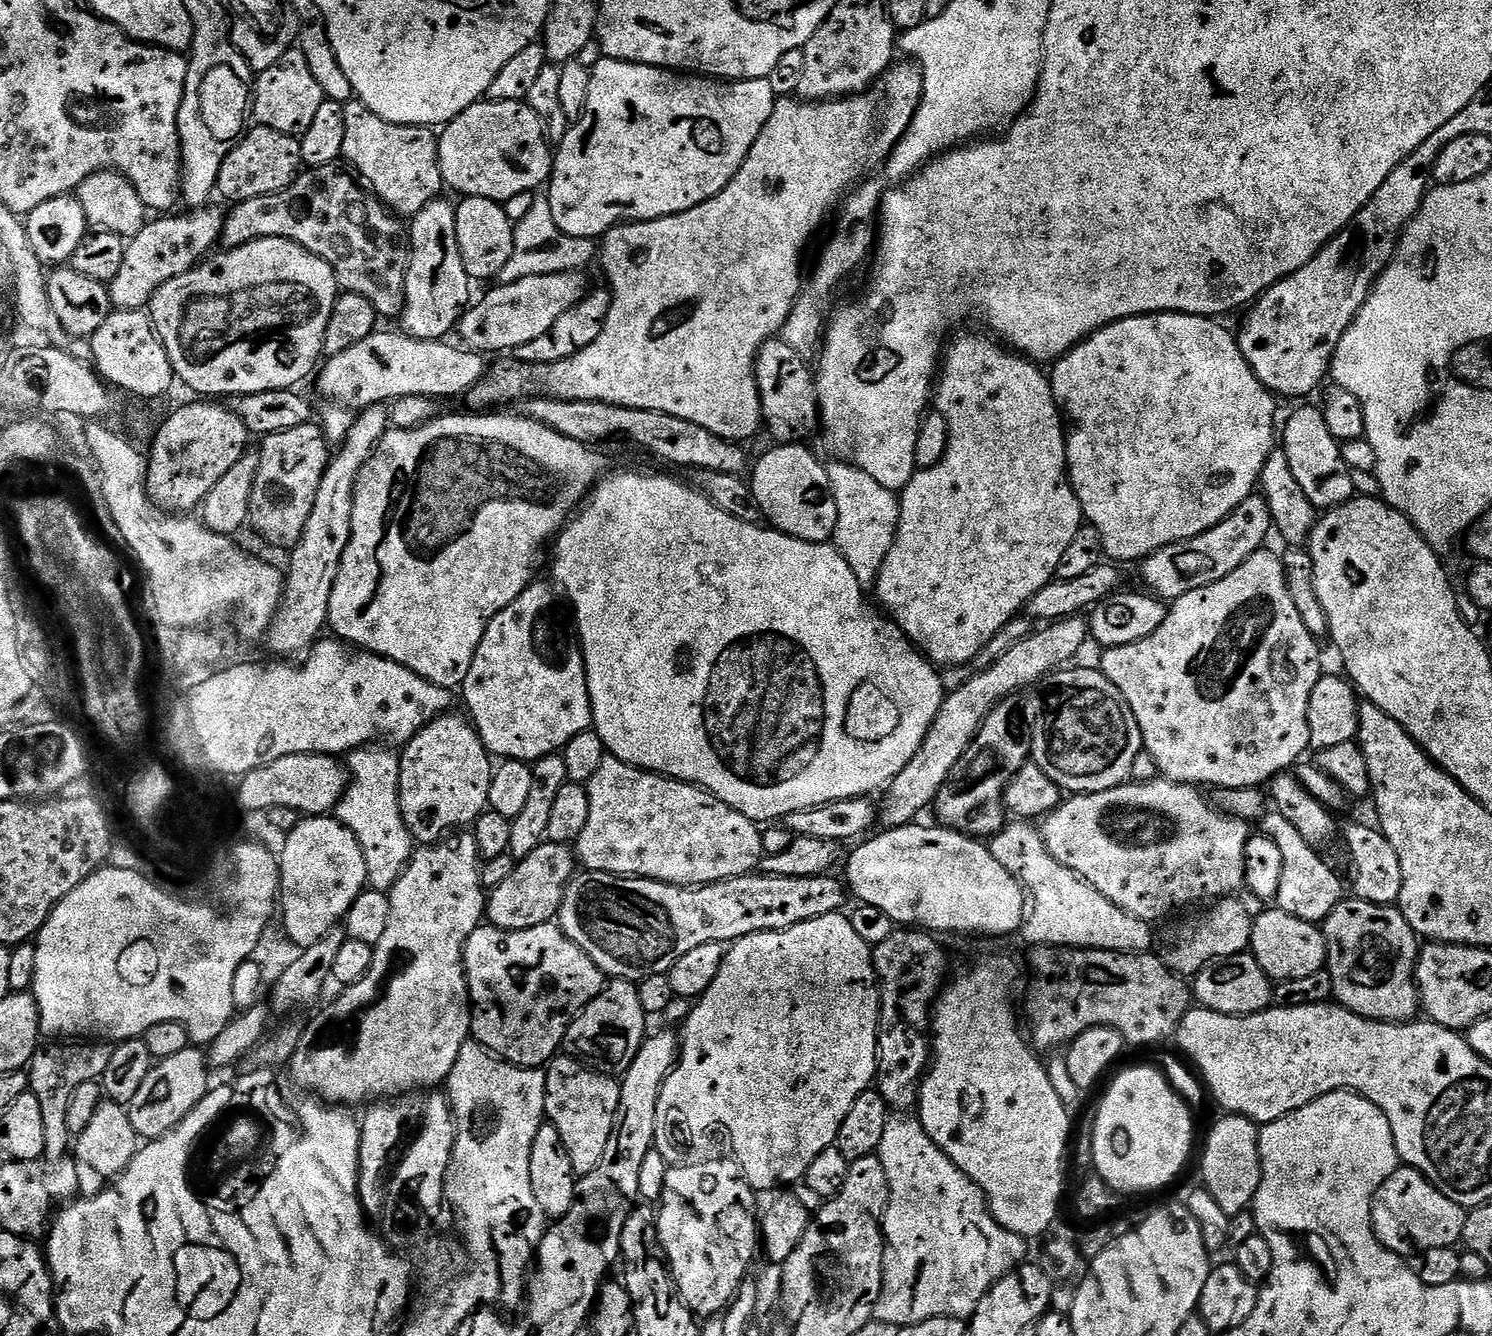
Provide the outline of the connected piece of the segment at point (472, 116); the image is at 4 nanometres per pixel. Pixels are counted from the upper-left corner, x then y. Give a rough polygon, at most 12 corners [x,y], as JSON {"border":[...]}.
{"border":[[485,98],[439,129],[445,185],[543,189],[553,149],[527,102]]}

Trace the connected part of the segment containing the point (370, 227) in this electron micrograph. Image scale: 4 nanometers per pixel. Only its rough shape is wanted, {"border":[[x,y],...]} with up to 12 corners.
{"border":[[343,163],[233,203],[225,249],[286,238],[377,317],[404,309],[405,221]]}

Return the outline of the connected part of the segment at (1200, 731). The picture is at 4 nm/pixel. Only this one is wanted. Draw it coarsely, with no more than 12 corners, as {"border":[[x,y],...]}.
{"border":[[1255,552],[1104,648],[1176,784],[1309,751],[1317,637]]}

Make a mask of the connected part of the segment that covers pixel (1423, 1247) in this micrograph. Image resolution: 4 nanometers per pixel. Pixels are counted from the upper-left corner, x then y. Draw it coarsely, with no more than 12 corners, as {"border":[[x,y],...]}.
{"border":[[1415,1168],[1374,1194],[1372,1229],[1391,1252],[1464,1239],[1465,1209]]}

